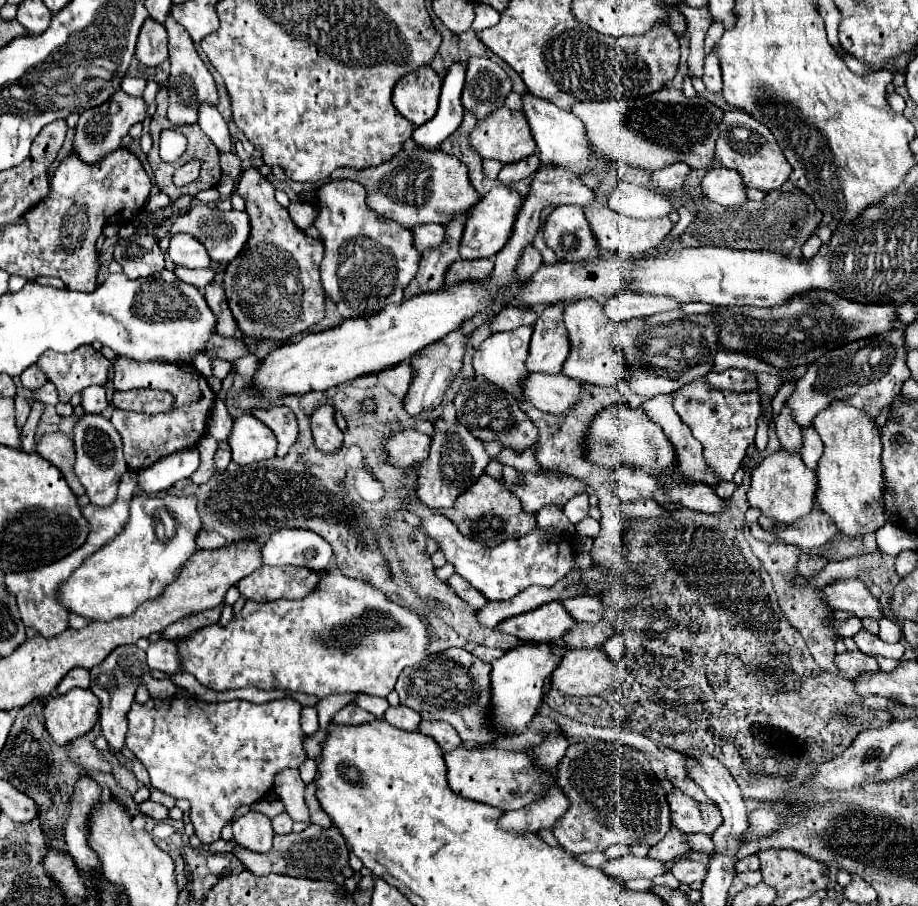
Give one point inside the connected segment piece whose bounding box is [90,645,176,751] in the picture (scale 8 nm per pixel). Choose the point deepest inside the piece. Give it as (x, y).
(114, 682)

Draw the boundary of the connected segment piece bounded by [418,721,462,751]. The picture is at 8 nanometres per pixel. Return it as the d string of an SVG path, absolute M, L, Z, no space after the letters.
M422 721L418 731L432 737L442 747L442 751L452 751L458 745L462 745L458 733L454 733L454 729L444 721Z

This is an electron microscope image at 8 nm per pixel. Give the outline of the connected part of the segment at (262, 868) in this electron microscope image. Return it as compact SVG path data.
M310 825L302 833L290 833L290 835L276 835L272 849L264 853L250 853L248 849L236 847L234 855L244 863L248 871L254 875L288 875L288 877L306 877L314 881L334 881L338 873L342 873L344 867L348 867L348 847L342 837L342 833L332 825L328 829L322 829L318 825Z

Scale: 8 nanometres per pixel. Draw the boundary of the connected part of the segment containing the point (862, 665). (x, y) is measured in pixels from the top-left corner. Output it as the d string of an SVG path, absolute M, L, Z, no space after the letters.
M844 651L840 655L836 655L836 667L840 671L840 675L844 679L854 679L856 673L862 673L862 671L878 671L878 663L874 657L862 653L862 651Z

